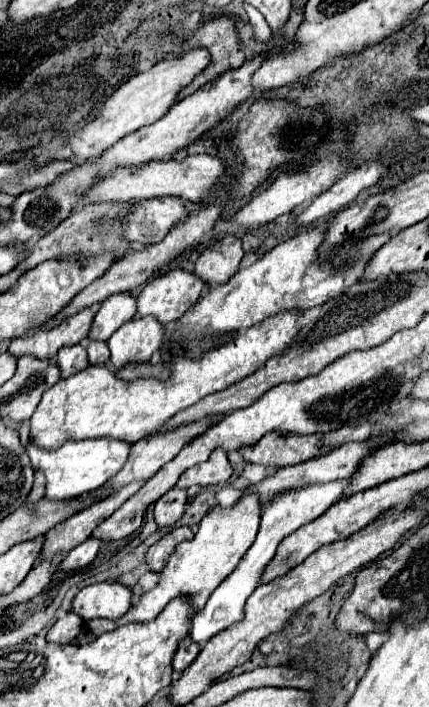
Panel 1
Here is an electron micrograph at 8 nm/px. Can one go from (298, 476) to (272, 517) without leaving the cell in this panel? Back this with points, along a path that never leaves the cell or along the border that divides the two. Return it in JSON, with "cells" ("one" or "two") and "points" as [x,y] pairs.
{"cells":"two","points":[[263,507],[273,496],[277,496],[279,492],[285,492],[286,489],[297,489],[305,487],[306,485],[326,484],[330,481],[351,478]]}

